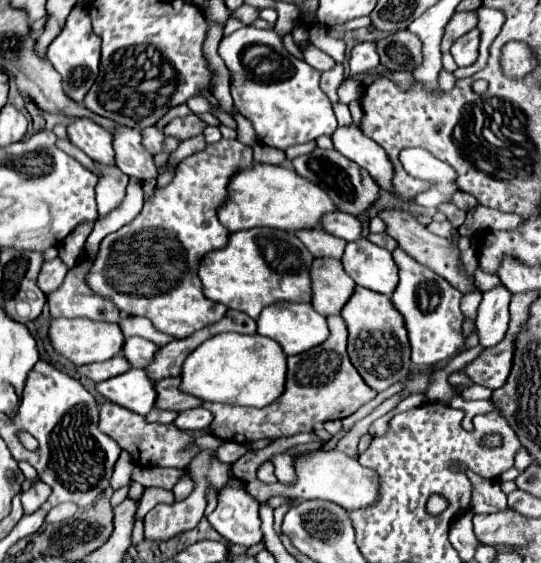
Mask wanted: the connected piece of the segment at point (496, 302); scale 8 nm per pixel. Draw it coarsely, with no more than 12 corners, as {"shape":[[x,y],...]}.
{"shape":[[510,291],[484,293],[476,327],[482,349],[508,331]]}

